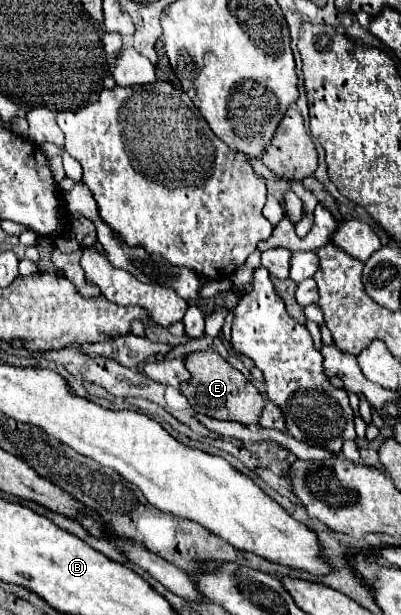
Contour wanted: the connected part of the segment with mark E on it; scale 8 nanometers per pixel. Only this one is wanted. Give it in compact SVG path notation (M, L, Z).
M214 349L190 353L184 361L186 361L186 369L190 371L192 377L184 385L180 385L180 391L198 413L212 417L212 419L238 421L242 425L258 423L260 413L266 405L266 399L238 369L234 369L228 361L224 361Z

